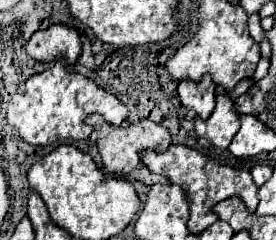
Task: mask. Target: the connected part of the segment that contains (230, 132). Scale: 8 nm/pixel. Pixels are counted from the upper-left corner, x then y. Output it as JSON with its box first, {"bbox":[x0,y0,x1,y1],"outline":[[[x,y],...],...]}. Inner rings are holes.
{"bbox":[204,95,240,149],"outline":[[[228,95],[216,97],[216,107],[212,115],[206,119],[206,133],[204,137],[218,149],[226,149],[240,127],[238,115],[234,113],[232,99]]]}

